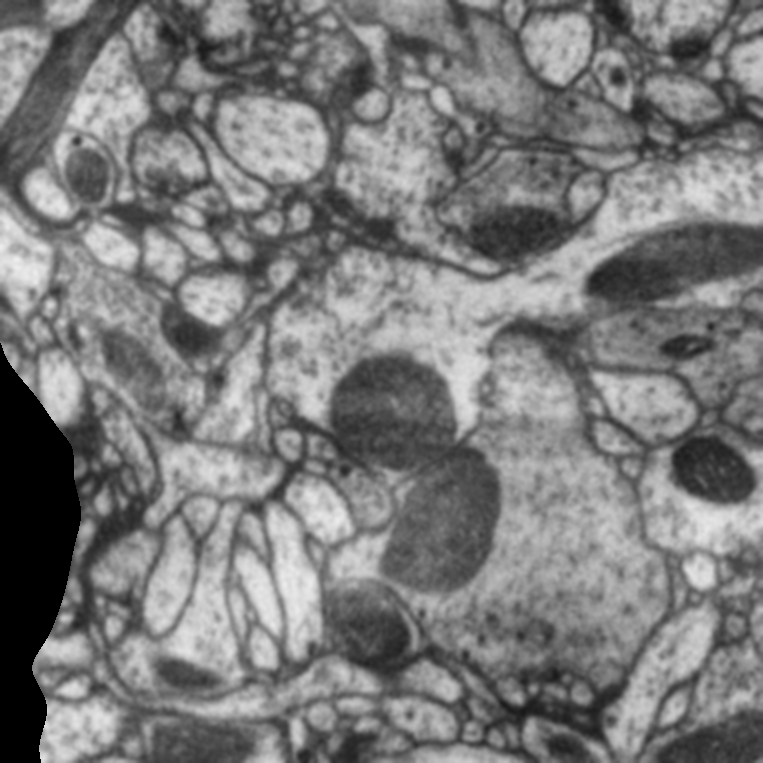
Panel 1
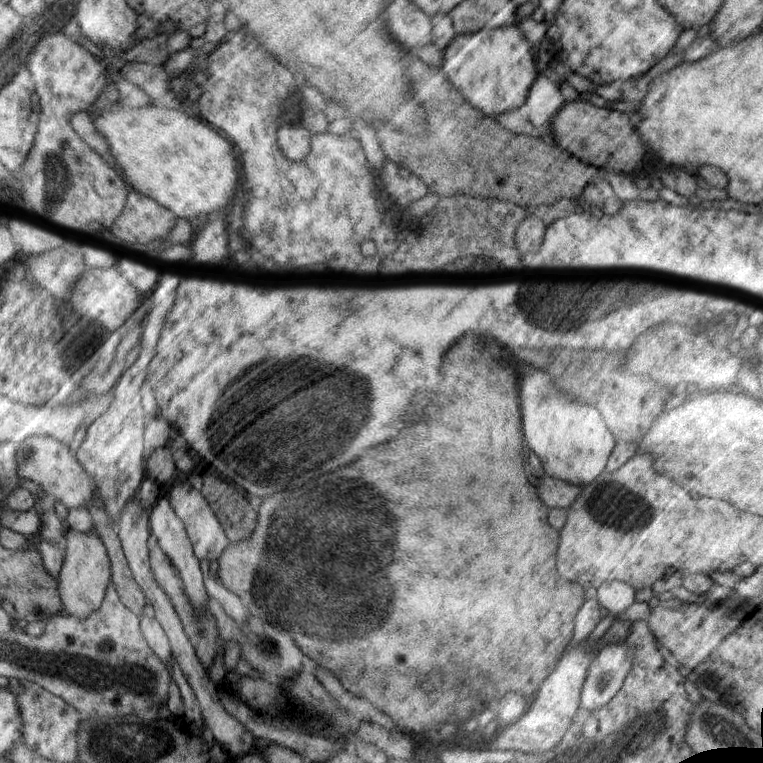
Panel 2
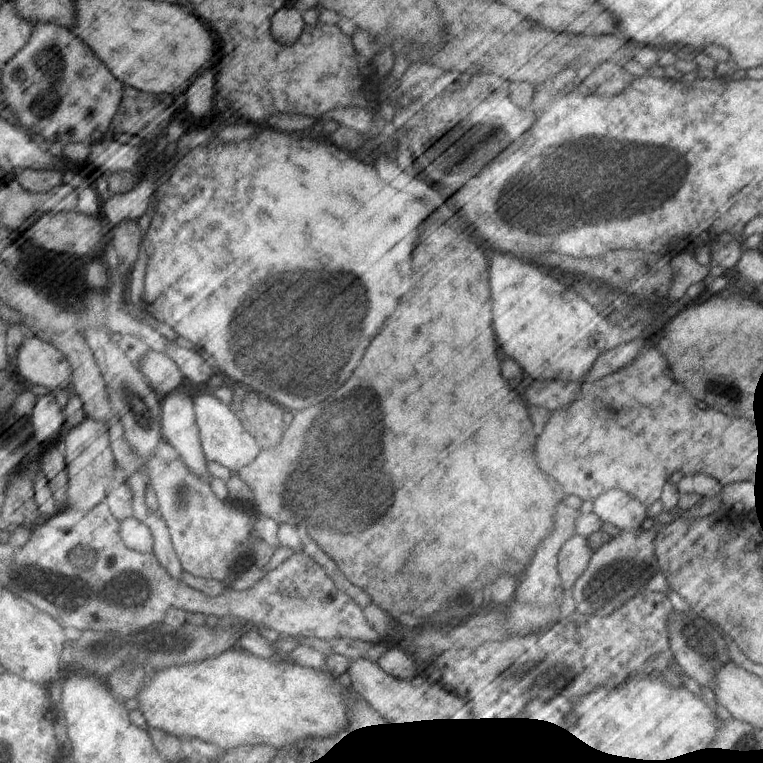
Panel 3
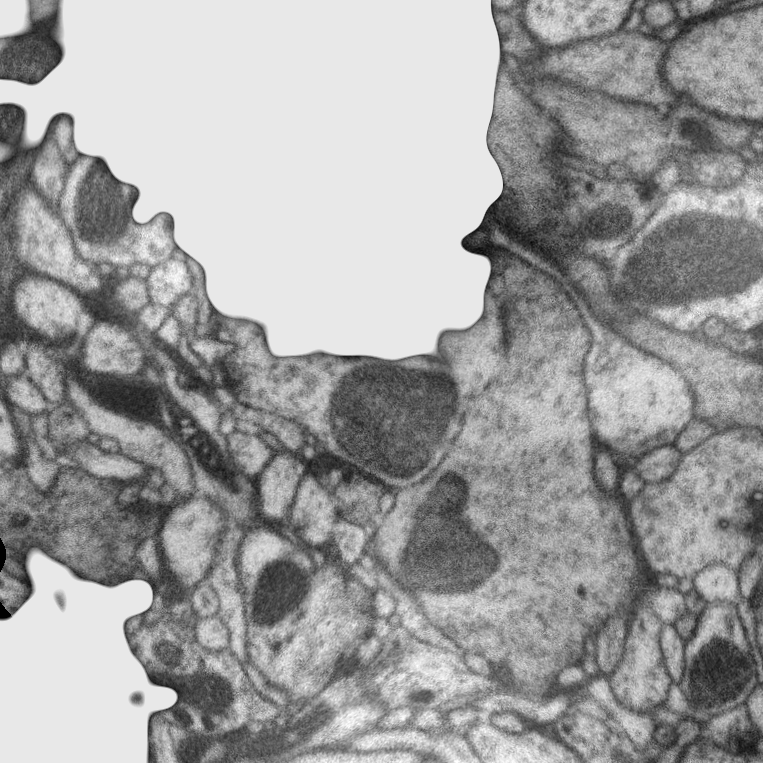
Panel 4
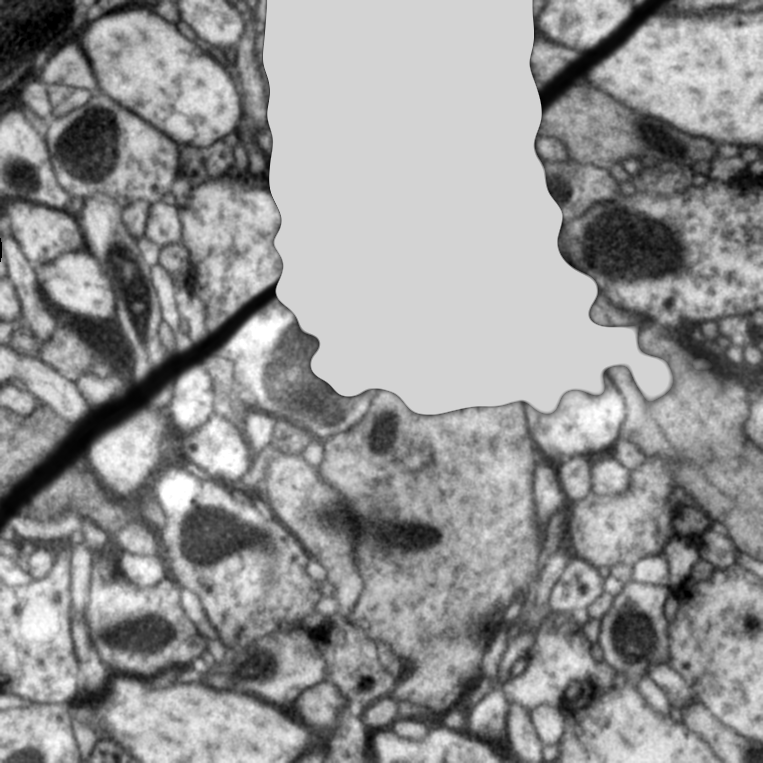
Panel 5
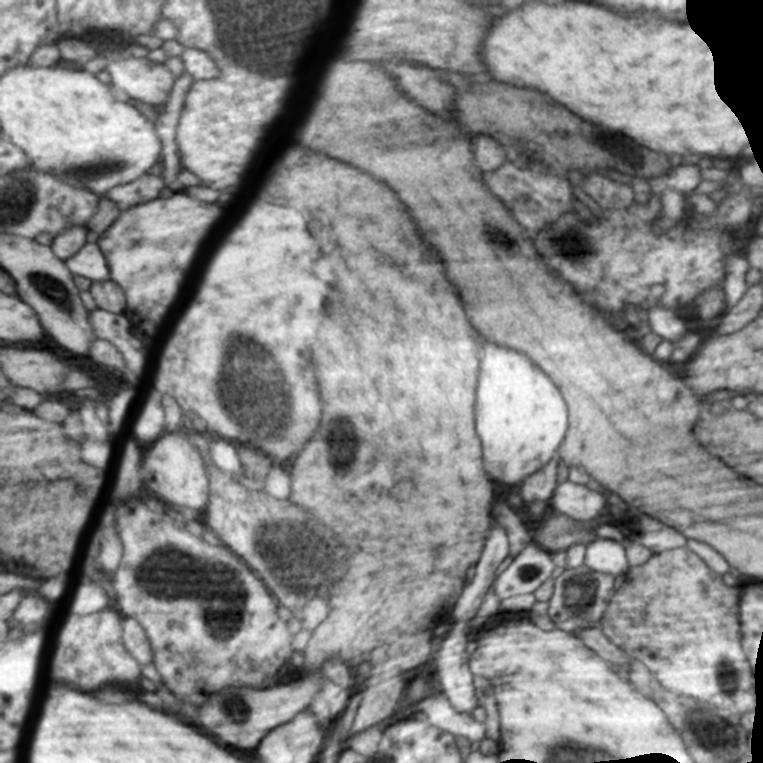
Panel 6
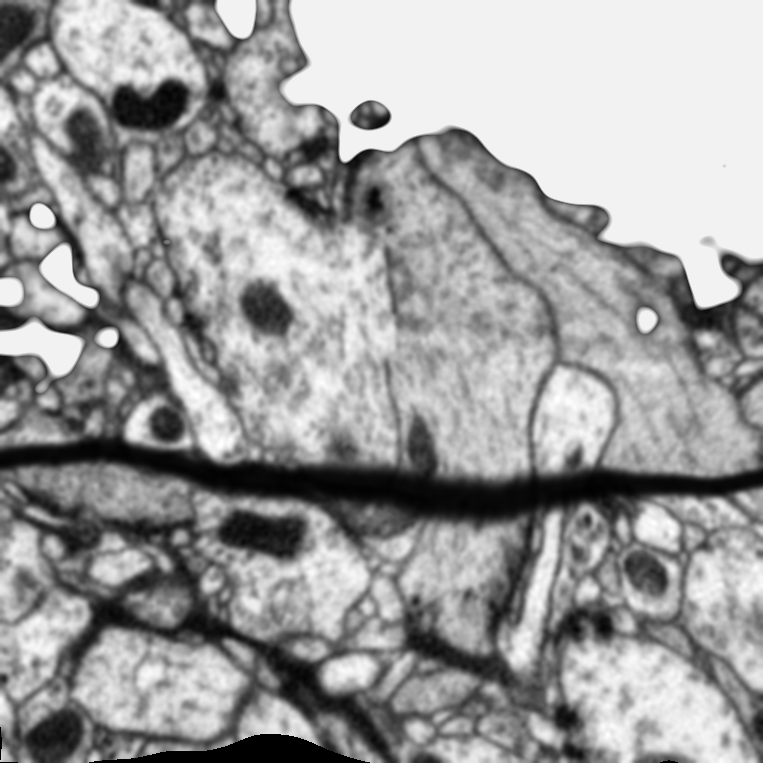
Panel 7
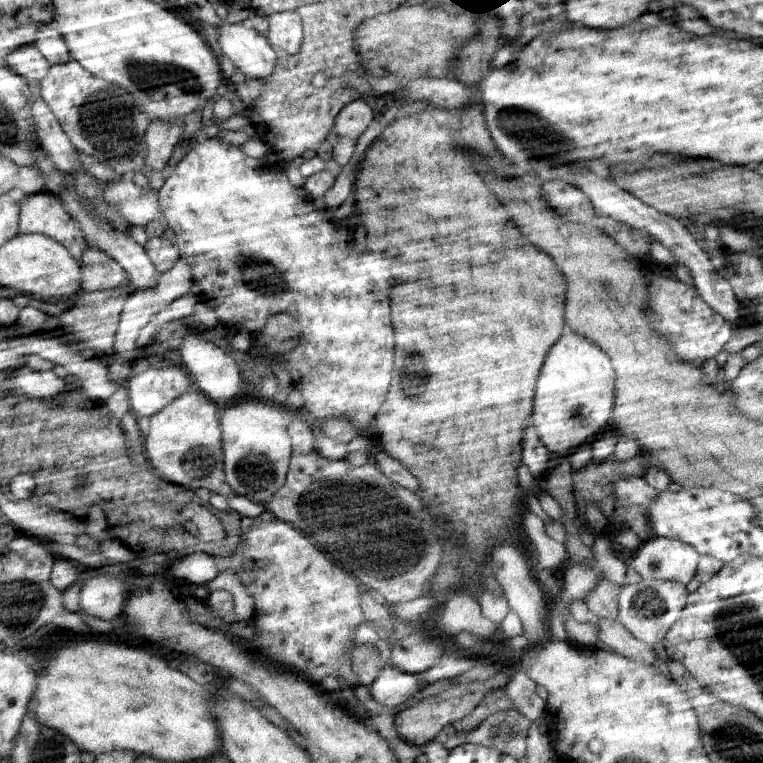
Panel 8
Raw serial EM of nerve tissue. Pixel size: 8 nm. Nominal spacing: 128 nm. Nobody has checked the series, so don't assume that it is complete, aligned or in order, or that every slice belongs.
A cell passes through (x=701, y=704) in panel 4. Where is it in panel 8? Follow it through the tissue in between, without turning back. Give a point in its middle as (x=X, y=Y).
(x=648, y=609)

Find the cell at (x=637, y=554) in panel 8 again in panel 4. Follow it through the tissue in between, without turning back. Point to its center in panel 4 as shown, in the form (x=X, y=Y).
(x=718, y=583)

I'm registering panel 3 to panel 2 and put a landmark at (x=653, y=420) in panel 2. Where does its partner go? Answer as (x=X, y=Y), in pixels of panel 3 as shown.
(x=649, y=326)

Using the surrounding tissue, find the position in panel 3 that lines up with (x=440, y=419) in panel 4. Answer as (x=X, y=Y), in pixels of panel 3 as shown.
(x=347, y=322)

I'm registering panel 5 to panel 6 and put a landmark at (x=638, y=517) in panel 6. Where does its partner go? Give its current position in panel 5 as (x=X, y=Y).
(x=700, y=522)

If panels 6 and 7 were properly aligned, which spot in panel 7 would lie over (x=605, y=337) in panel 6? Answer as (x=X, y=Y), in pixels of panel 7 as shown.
(x=688, y=361)

